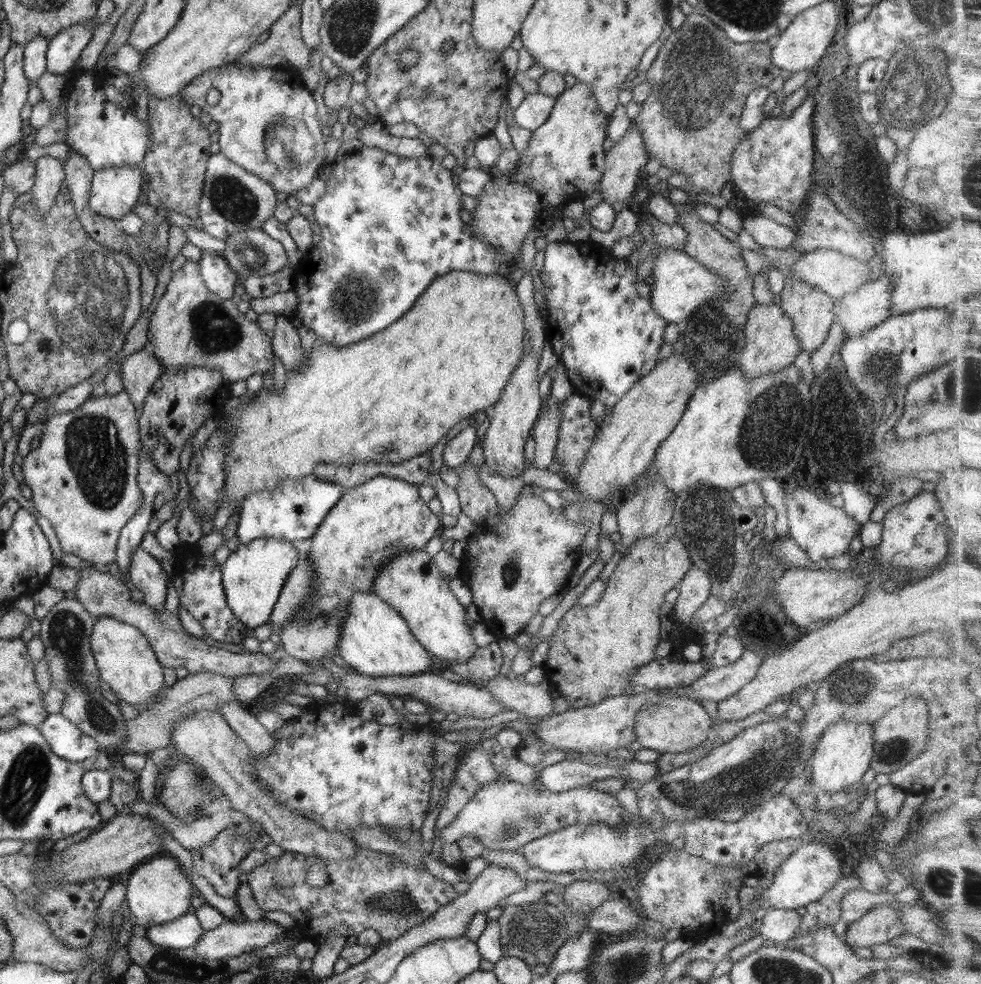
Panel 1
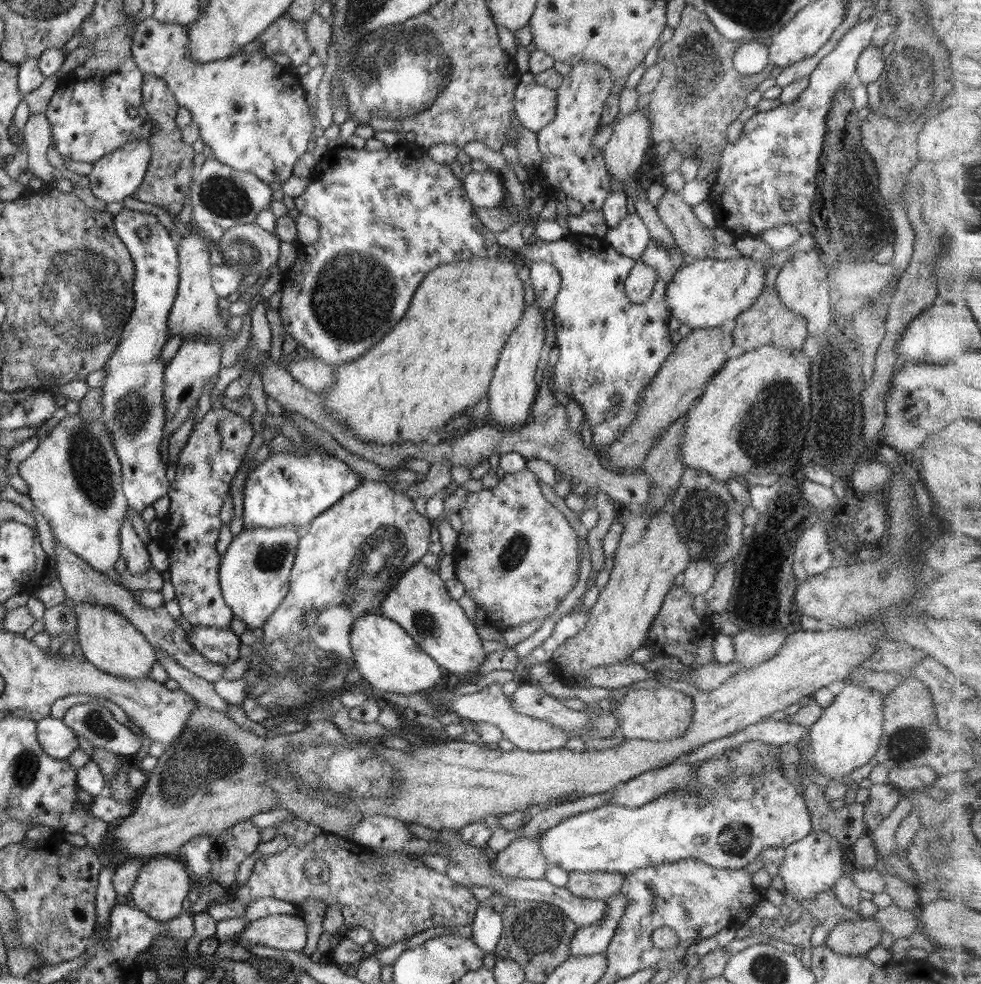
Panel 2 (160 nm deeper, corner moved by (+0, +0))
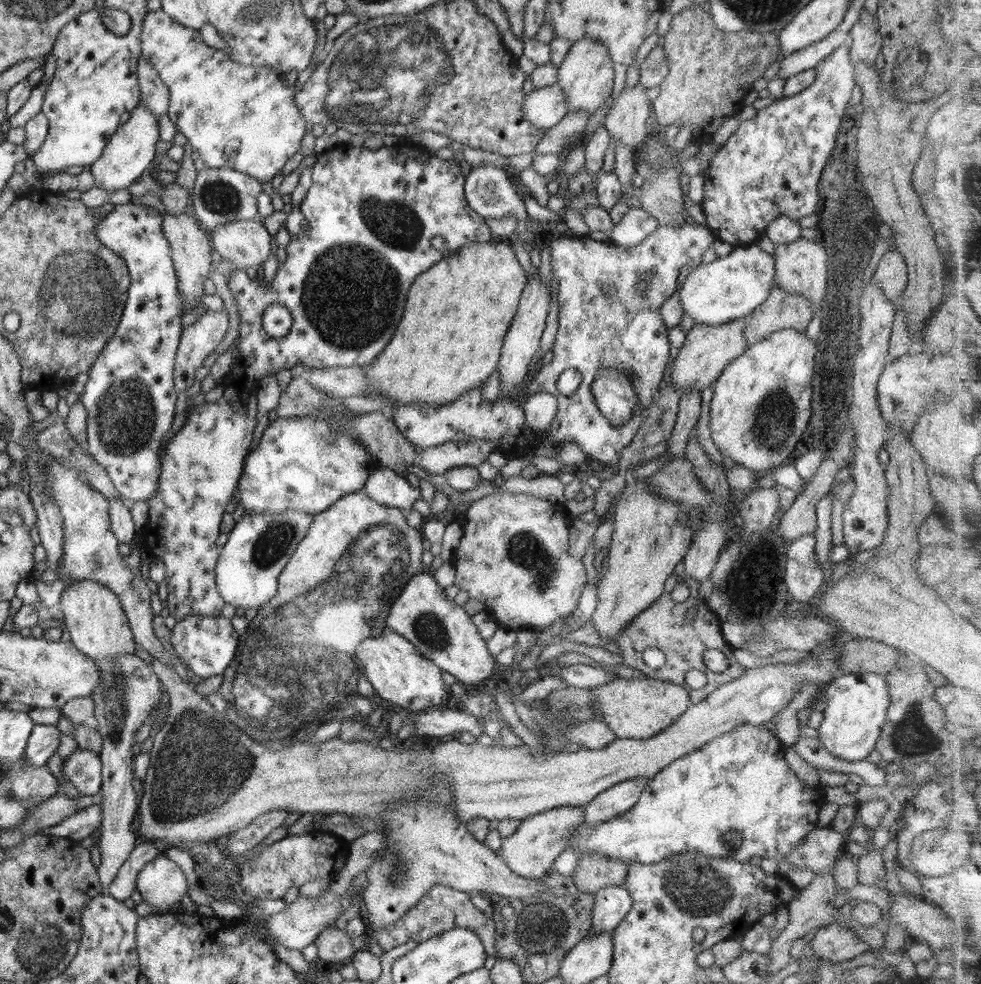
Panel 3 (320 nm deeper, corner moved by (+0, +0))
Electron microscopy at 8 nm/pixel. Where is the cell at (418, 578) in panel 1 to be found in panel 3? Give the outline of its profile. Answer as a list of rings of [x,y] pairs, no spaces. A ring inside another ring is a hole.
[[[428,571],[414,575],[397,596],[387,618],[387,627],[406,638],[422,656],[463,684],[480,684],[497,668],[495,658],[490,655],[471,616],[446,596],[445,590]]]

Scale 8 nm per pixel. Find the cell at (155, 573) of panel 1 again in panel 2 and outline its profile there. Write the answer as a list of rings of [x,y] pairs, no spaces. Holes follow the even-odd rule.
[[[128,519],[120,527],[120,543],[120,556],[125,560],[126,573],[146,574],[153,569],[147,546],[140,540]]]

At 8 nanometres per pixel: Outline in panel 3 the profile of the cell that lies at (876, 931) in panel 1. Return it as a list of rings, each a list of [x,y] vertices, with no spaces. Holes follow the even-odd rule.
[[[838,922],[819,927],[809,945],[814,958],[819,957],[830,963],[850,960],[870,950],[848,925]]]

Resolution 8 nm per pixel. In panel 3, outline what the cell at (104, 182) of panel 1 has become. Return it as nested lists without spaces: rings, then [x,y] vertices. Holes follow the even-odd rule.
[[[140,103],[130,112],[130,118],[110,136],[102,154],[91,165],[94,185],[106,190],[122,190],[140,179],[155,159],[156,142],[159,140],[156,116]]]

